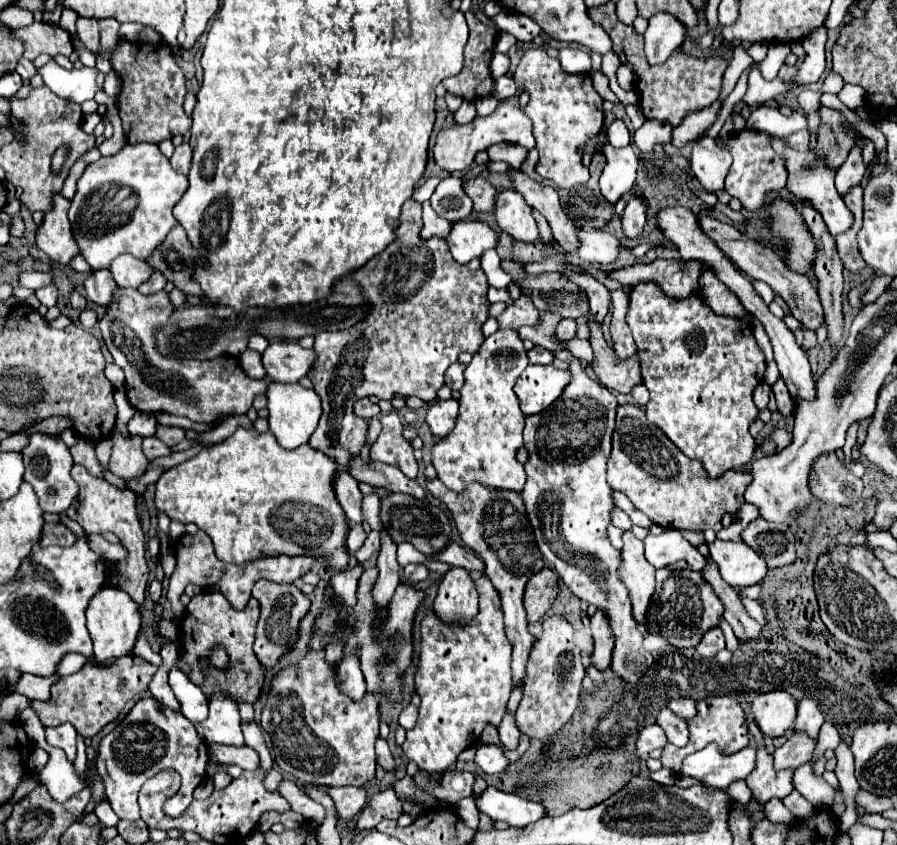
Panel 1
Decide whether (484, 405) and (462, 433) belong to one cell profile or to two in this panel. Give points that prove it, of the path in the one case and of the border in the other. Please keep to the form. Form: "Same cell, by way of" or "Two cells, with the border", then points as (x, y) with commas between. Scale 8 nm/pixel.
Same cell, by way of (473, 419)

